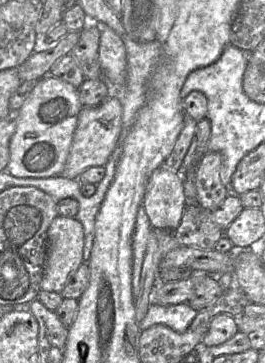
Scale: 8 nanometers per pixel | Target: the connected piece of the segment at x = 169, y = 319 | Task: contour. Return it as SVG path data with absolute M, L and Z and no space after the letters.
M188 303L177 305L152 304L149 306L146 316L138 325L141 331L155 324L163 324L178 333L184 333L197 313Z

